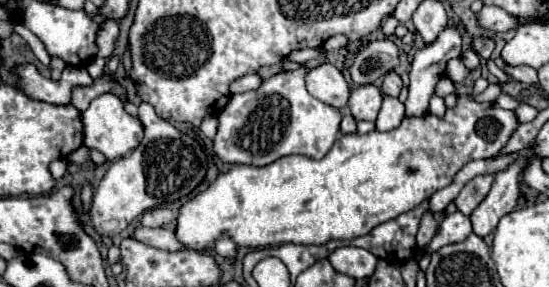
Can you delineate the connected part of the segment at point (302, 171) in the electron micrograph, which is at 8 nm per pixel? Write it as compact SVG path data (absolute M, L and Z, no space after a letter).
M459 95L457 97L457 105L455 107L449 107L445 111L443 117L435 117L431 115L429 111L419 115L419 117L405 117L401 121L401 125L397 129L391 129L391 131L371 131L371 133L349 133L349 135L341 135L335 145L331 147L331 151L321 159L321 161L309 161L309 157L305 155L287 155L287 157L281 157L269 165L263 165L263 167L255 167L255 165L233 165L231 171L219 175L215 179L215 183L209 185L207 191L199 193L195 199L187 201L181 209L179 209L179 217L177 217L177 239L187 247L187 249L195 249L195 251L203 251L207 247L213 247L215 239L223 233L227 233L237 245L241 247L249 247L249 249L259 249L259 247L269 247L269 245L283 245L283 243L303 243L303 245L325 245L327 241L331 239L355 239L355 237L361 237L365 233L369 233L373 227L389 221L389 219L395 219L397 215L401 213L407 213L411 209L415 209L417 205L421 205L423 201L427 201L435 191L447 187L453 183L457 171L461 171L463 165L467 165L469 161L475 161L475 159L483 159L483 157L493 157L497 155L505 145L507 141L511 139L511 135L515 133L515 129L519 127L519 121L517 121L517 115L515 111L507 111L507 109L501 109L497 107L493 101L491 103L479 103L475 101L471 95Z

